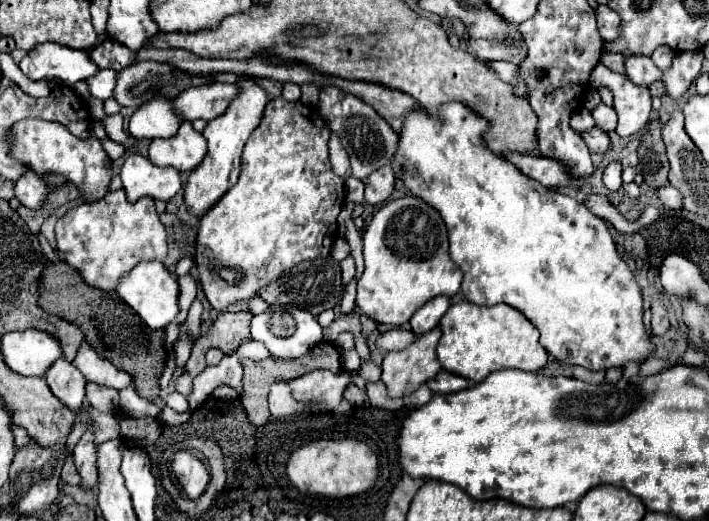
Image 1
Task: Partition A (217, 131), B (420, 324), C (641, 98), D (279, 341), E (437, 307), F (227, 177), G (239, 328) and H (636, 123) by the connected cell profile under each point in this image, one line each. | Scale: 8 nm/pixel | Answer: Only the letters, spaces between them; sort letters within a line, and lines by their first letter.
A F
B E
C H
D
G

